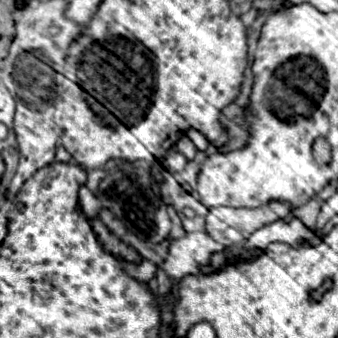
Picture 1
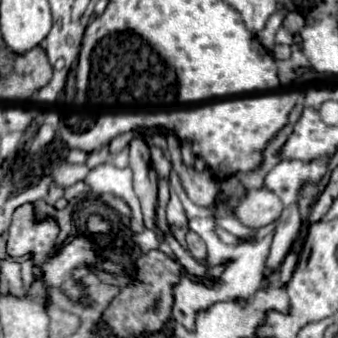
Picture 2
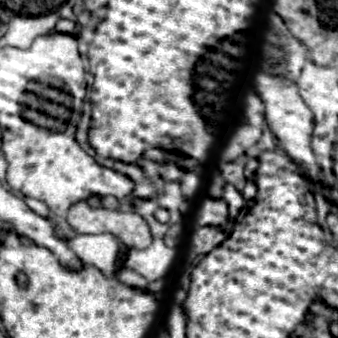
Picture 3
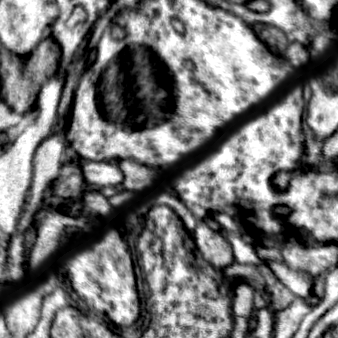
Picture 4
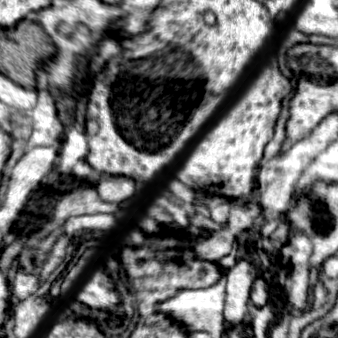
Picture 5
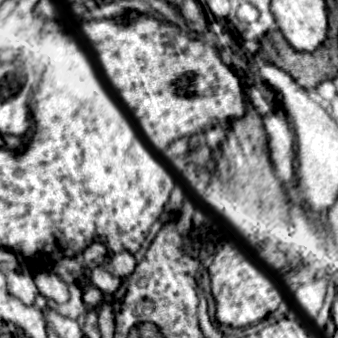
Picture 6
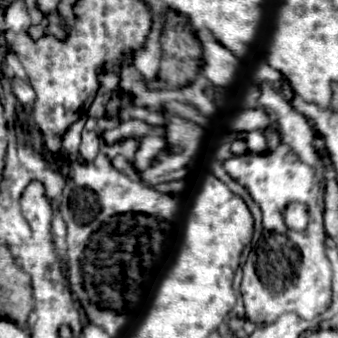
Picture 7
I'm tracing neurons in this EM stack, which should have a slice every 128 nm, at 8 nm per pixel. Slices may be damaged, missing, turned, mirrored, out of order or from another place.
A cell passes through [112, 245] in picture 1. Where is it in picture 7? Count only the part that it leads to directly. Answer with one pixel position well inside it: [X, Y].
[179, 46]

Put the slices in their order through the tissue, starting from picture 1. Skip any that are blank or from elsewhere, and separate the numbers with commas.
1, 3, 7, 2, 5, 4, 6

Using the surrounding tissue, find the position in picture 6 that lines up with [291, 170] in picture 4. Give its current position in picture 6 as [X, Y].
[54, 174]

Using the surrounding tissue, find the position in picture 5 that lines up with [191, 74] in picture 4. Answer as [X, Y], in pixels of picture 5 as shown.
[213, 78]

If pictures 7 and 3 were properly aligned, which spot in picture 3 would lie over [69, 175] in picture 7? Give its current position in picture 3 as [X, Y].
[261, 149]

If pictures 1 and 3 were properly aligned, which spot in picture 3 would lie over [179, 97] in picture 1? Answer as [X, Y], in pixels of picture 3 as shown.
[170, 101]

